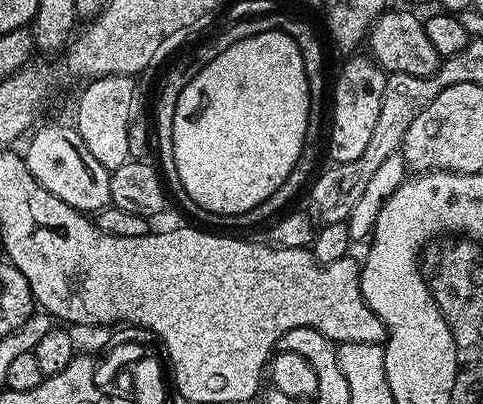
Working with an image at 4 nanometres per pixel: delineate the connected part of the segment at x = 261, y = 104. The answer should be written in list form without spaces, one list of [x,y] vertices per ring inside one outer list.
[[[282,31],[257,33],[256,36],[236,41],[234,45],[227,49],[226,55],[221,55],[215,63],[204,66],[193,81],[188,83],[186,95],[180,97],[179,112],[180,117],[176,129],[178,149],[174,152],[174,160],[176,161],[176,171],[182,175],[184,184],[188,187],[190,193],[198,201],[206,204],[207,209],[212,214],[242,215],[248,213],[249,210],[254,209],[261,202],[267,201],[268,197],[272,197],[272,193],[280,188],[280,185],[284,183],[296,165],[302,147],[305,145],[305,130],[308,129],[309,117],[309,87],[308,79],[305,76],[303,58],[296,41]]]

